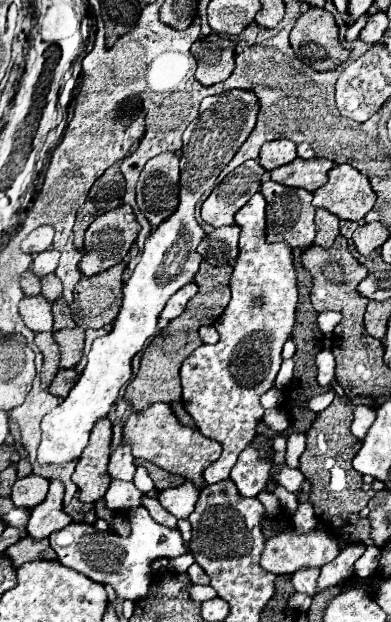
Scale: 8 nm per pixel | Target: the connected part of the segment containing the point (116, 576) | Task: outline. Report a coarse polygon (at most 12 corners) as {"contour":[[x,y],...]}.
{"contour":[[132,510],[128,538],[72,522],[58,560],[122,600],[150,590],[154,558],[188,554],[178,530]]}

